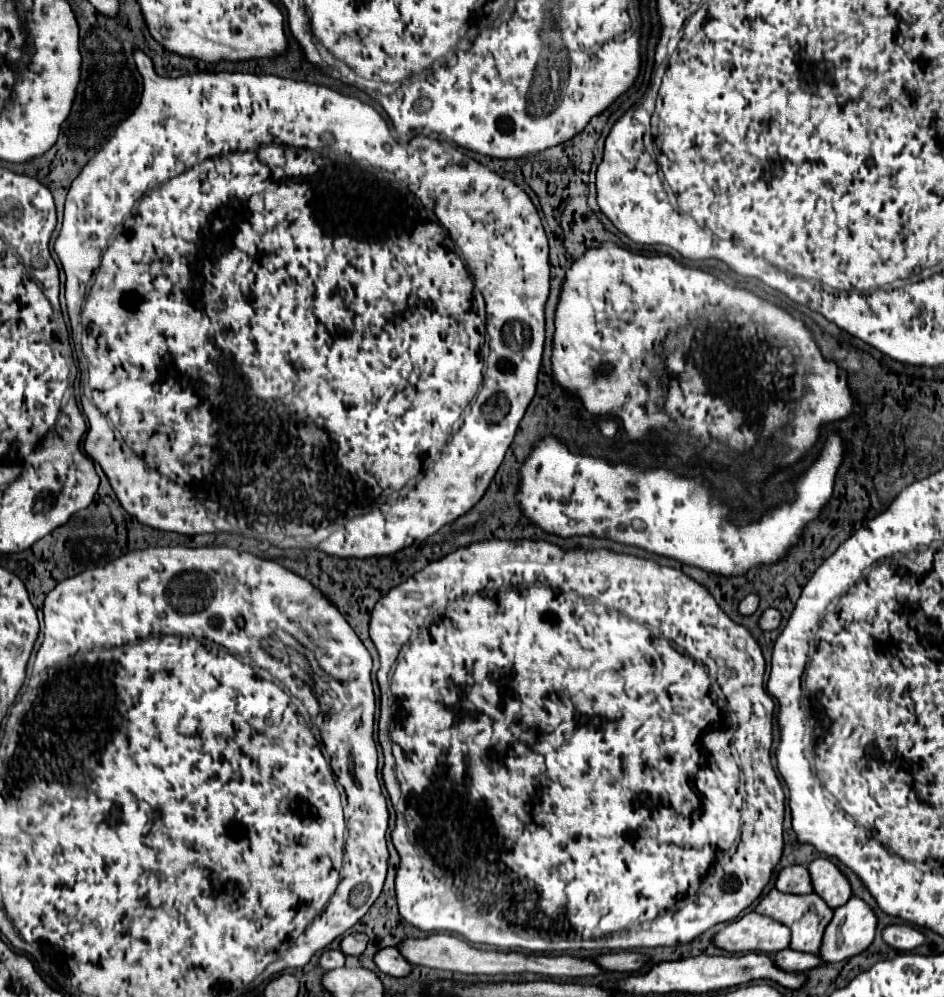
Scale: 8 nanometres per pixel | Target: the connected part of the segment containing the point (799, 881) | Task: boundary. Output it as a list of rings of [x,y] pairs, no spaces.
[[[804,866],[784,868],[778,874],[776,888],[782,890],[782,892],[790,892],[790,894],[810,894],[810,892],[814,892],[808,868],[804,868]]]

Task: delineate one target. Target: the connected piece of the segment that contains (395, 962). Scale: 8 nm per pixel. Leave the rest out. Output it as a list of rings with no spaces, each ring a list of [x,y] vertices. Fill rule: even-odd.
[[[384,948],[380,950],[376,956],[374,956],[374,962],[376,966],[384,972],[384,974],[390,974],[390,976],[396,976],[396,978],[404,978],[408,974],[412,974],[414,970],[414,964],[410,964],[398,948]]]

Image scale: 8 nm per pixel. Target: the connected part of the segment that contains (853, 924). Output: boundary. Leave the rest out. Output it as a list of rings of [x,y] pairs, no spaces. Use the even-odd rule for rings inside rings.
[[[852,896],[844,906],[836,908],[818,956],[824,962],[840,962],[862,954],[874,942],[876,926],[878,918],[872,908],[862,898]]]

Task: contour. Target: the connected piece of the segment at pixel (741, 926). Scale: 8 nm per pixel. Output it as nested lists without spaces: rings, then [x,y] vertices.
[[[750,912],[744,918],[726,924],[716,936],[716,946],[730,954],[776,954],[790,946],[790,928],[774,918]]]

